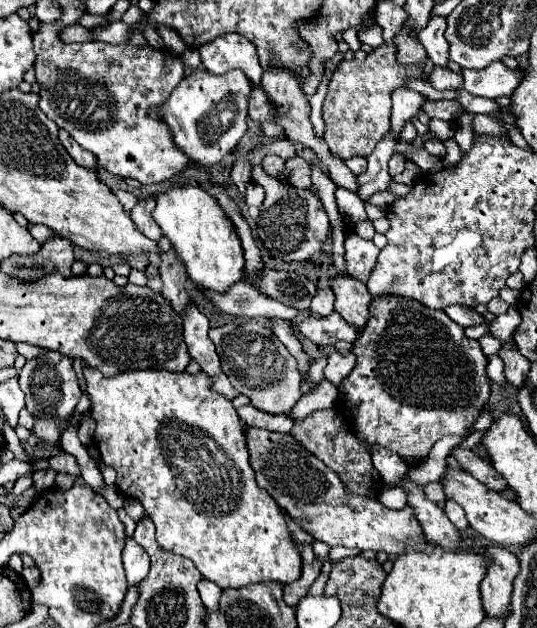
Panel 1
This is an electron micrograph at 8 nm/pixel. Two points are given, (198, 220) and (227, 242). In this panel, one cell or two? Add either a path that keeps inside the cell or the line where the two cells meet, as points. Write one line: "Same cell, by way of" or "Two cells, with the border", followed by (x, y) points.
Same cell, by way of (215, 247)

